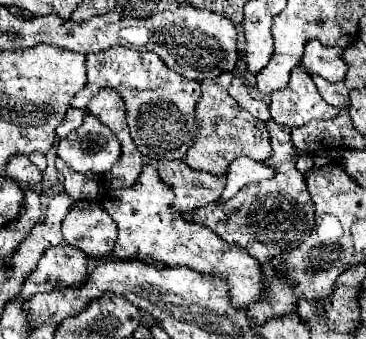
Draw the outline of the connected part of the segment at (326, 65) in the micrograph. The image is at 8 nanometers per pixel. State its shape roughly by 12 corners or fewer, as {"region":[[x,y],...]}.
{"region":[[312,39],[302,65],[332,83],[344,81],[348,65],[340,47]]}

